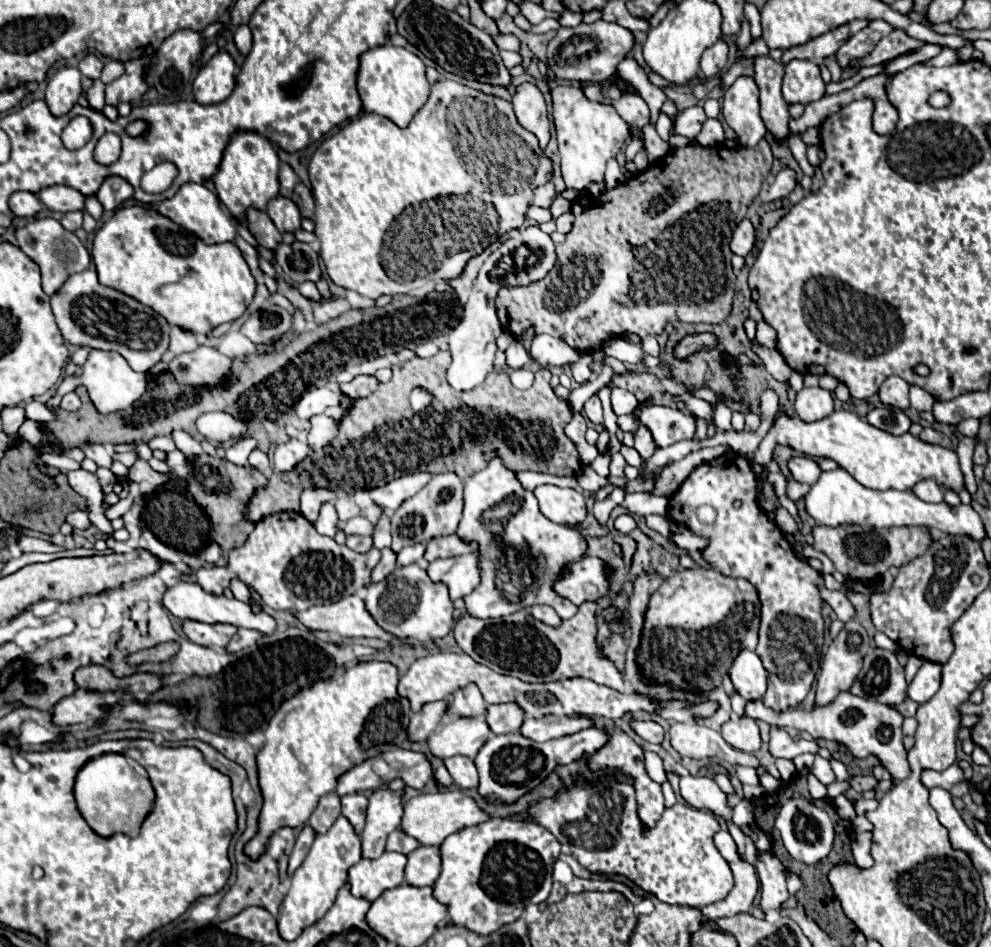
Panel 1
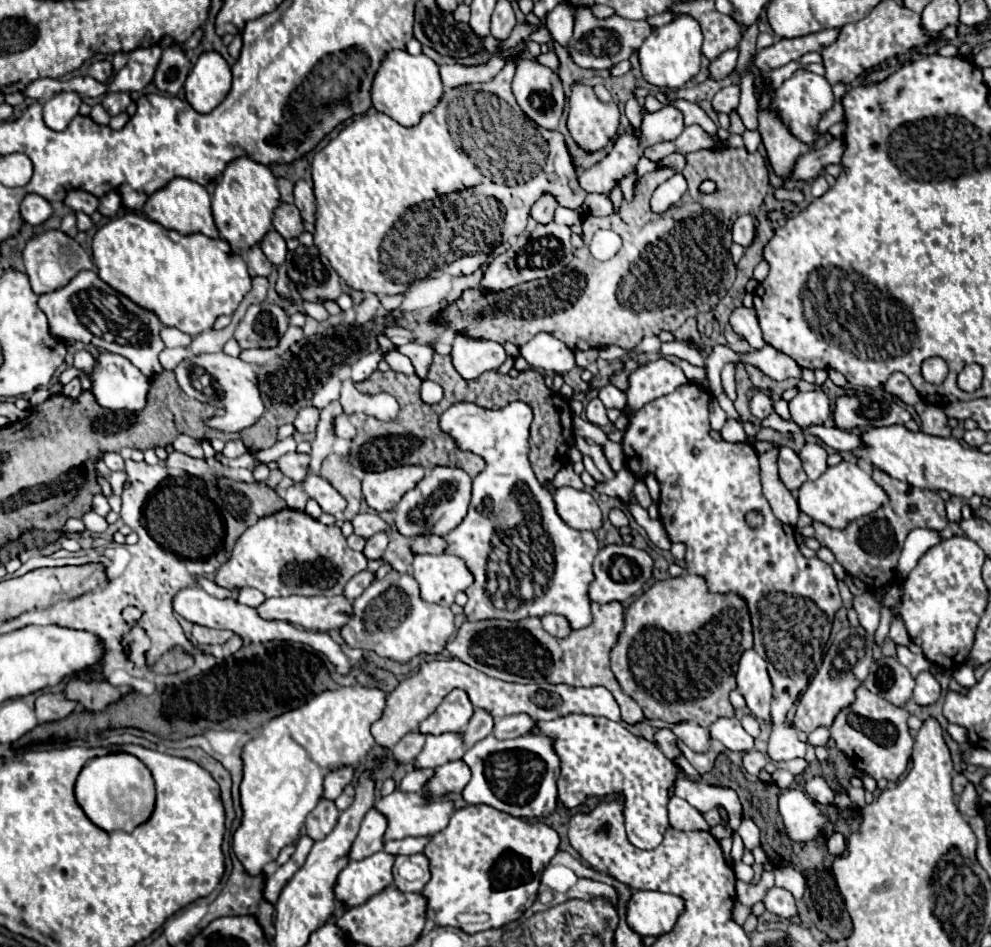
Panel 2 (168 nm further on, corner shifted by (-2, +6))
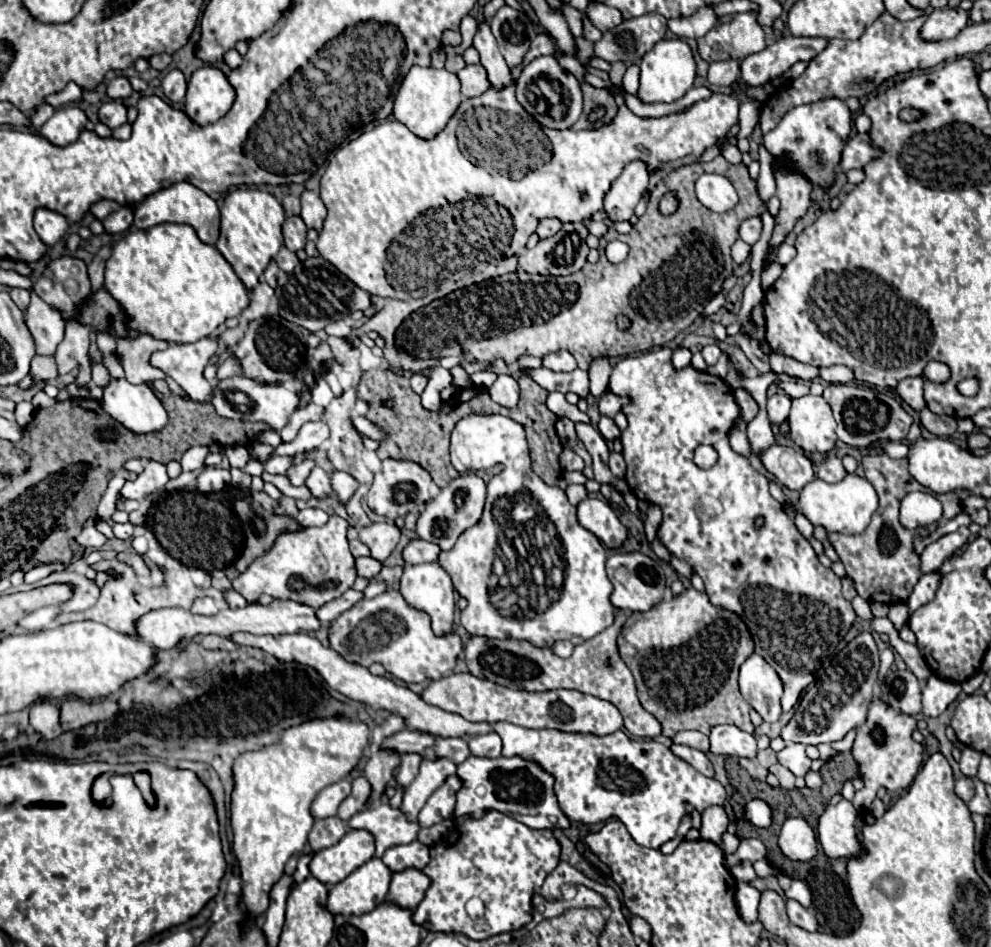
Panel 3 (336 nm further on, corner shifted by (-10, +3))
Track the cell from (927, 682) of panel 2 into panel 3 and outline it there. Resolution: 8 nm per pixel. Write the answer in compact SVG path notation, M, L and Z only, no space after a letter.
M932 675L922 689L922 705L924 705L922 713L926 717L942 715L956 701L960 691L962 691L960 683Z

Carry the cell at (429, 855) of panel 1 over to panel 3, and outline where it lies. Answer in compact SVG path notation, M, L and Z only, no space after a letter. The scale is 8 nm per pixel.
M404 869L394 873L390 883L390 899L406 909L416 909L430 887L430 877L420 869Z

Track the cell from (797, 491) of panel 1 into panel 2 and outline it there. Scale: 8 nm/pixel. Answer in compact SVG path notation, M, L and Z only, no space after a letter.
M758 440L754 448L758 454L764 454L766 450L778 450L778 476L790 492L796 492L806 482L800 456L792 448L786 448L776 442L766 442L766 440Z

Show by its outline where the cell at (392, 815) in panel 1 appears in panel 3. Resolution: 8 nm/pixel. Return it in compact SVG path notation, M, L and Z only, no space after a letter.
M352 829L336 845L314 853L310 873L328 887L344 881L354 869L374 857L376 841L366 829Z

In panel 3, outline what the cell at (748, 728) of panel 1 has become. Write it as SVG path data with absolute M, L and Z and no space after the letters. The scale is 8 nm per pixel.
M716 725L710 733L710 751L716 755L736 755L754 759L758 753L754 735L738 729L736 725Z

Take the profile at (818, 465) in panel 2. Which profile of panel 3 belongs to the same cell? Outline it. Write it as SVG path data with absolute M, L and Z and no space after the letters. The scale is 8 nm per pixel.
M828 455L824 457L820 463L818 463L818 479L822 481L828 481L828 483L836 483L840 481L842 477L846 475L844 467L842 467L842 461L834 455Z

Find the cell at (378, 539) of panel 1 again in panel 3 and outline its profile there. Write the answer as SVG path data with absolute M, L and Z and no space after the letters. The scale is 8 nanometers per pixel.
M358 557L356 559L356 569L358 569L360 577L374 579L380 573L380 569L382 569L382 561L378 561L374 557Z

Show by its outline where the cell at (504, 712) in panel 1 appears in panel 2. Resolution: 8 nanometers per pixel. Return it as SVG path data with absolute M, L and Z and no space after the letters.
M476 708L470 722L466 724L466 730L462 732L462 740L466 742L466 748L470 748L470 746L474 746L474 742L486 738L492 732L492 726L494 726L492 716L488 712Z

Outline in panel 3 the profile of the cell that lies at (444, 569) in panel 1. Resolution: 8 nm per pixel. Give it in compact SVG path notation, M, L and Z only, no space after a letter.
M438 561L422 563L422 565L408 565L400 581L400 593L404 595L408 605L414 605L416 609L424 609L432 617L434 633L448 633L452 629L454 611L456 611L454 585L452 585L448 571Z

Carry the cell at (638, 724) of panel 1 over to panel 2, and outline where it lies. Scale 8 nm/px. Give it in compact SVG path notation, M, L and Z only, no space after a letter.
M668 728L658 730L658 734L654 738L656 738L656 744L662 748L662 752L666 754L666 758L676 760L682 754L680 748L676 746L676 736L672 734L672 730L668 730Z

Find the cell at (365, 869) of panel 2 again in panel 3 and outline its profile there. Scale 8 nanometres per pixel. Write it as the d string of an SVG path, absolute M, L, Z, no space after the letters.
M372 857L368 863L350 873L344 881L330 887L326 907L338 915L362 915L384 903L392 871L382 859Z

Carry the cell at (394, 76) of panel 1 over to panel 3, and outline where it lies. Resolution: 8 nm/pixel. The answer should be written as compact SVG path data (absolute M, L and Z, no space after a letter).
M412 65L406 77L400 83L400 89L394 97L394 119L404 123L414 135L422 139L434 137L440 129L444 129L446 121L454 115L456 107L460 105L460 81L454 73L446 69L434 69L434 67L420 67Z

